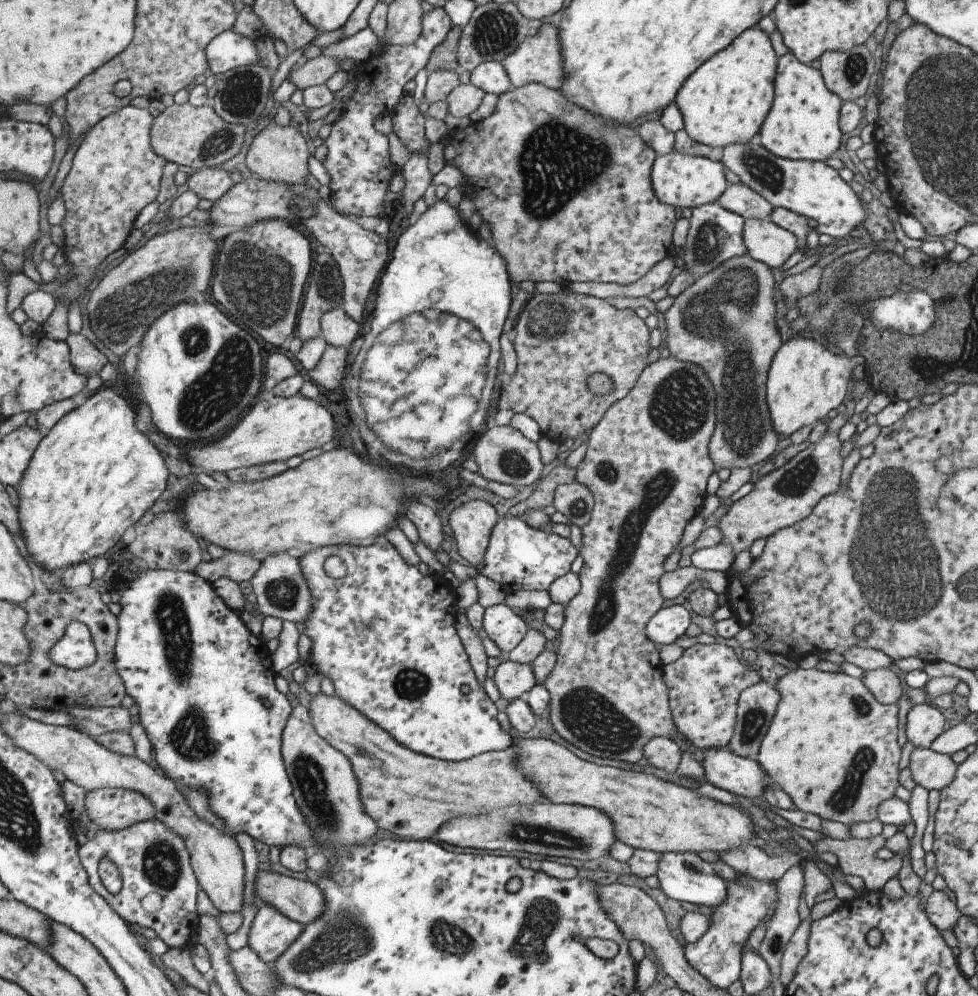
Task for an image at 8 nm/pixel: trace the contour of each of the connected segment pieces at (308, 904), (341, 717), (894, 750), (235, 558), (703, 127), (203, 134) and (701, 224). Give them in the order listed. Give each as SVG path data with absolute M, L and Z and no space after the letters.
M272 870L259 871L254 878L254 894L259 900L300 925L322 913L324 894L317 885Z
M319 692L317 696L311 697L308 711L315 732L326 740L329 746L348 758L358 784L364 813L375 822L376 828L387 830L395 836L427 841L431 839L436 828L446 823L446 820L461 815L480 815L501 807L544 802L540 791L520 772L520 769L516 768L516 747L513 744L501 751L487 751L465 760L441 761L405 748L379 725L367 720L357 712L357 709L340 701L334 694L326 696Z
M800 669L780 676L773 686L779 695L774 715L767 727L765 736L761 739L755 760L765 771L766 776L773 780L787 796L791 799L793 806L801 812L811 812L820 819L835 820L842 822L847 827L853 823L864 823L877 818L877 808L880 802L893 796L893 790L898 786L897 762L899 762L900 749L897 746L897 705L881 704L870 692L869 689L859 680L842 672L825 672L816 669Z
M228 552L219 558L202 558L193 572L203 577L210 584L219 577L228 578L237 583L241 580L249 580L257 570L259 563L260 557L258 556Z
M757 25L741 32L727 48L703 62L681 83L674 96L683 129L691 140L714 149L756 140L772 103L776 64L768 34Z
M185 102L180 105L173 103L158 115L152 118L150 126L150 147L152 151L160 156L166 162L173 162L181 166L189 166L194 170L202 169L203 167L213 167L215 165L229 160L234 154L239 151L243 140L245 128L241 125L232 125L224 120L221 120L210 104L200 107L191 107Z
M717 201L692 208L688 218L688 233L680 256L683 265L677 271L683 270L696 279L733 257L745 255L746 246L742 241L743 223L744 218L725 210Z

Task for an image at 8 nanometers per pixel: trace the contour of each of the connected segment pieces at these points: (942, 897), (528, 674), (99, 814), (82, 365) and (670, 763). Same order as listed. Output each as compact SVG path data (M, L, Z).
M945 889L933 890L929 894L923 910L929 922L936 929L952 932L953 925L961 914L956 909L955 903L951 902L945 894Z
M501 661L490 675L501 697L517 699L536 684L529 663Z
M93 789L84 792L87 818L97 830L120 831L154 818L152 804L141 793L126 789Z
M80 334L68 335L64 341L68 346L71 368L77 373L88 378L105 366L105 356Z
M658 736L649 739L641 749L643 758L653 768L659 768L665 773L675 773L681 760L681 752L675 742L669 737Z

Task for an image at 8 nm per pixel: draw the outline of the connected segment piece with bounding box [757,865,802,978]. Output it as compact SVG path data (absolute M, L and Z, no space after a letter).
M798 865L789 866L776 882L778 905L757 950L773 978L778 975L783 951L800 922L797 917L797 904L801 887L802 872Z

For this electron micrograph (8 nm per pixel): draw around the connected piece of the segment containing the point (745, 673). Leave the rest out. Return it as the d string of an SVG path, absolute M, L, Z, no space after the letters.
M723 643L693 645L681 656L662 665L662 681L667 687L668 707L676 732L695 748L723 748L731 738L736 702L743 689L761 682L759 670L741 662L731 647Z

